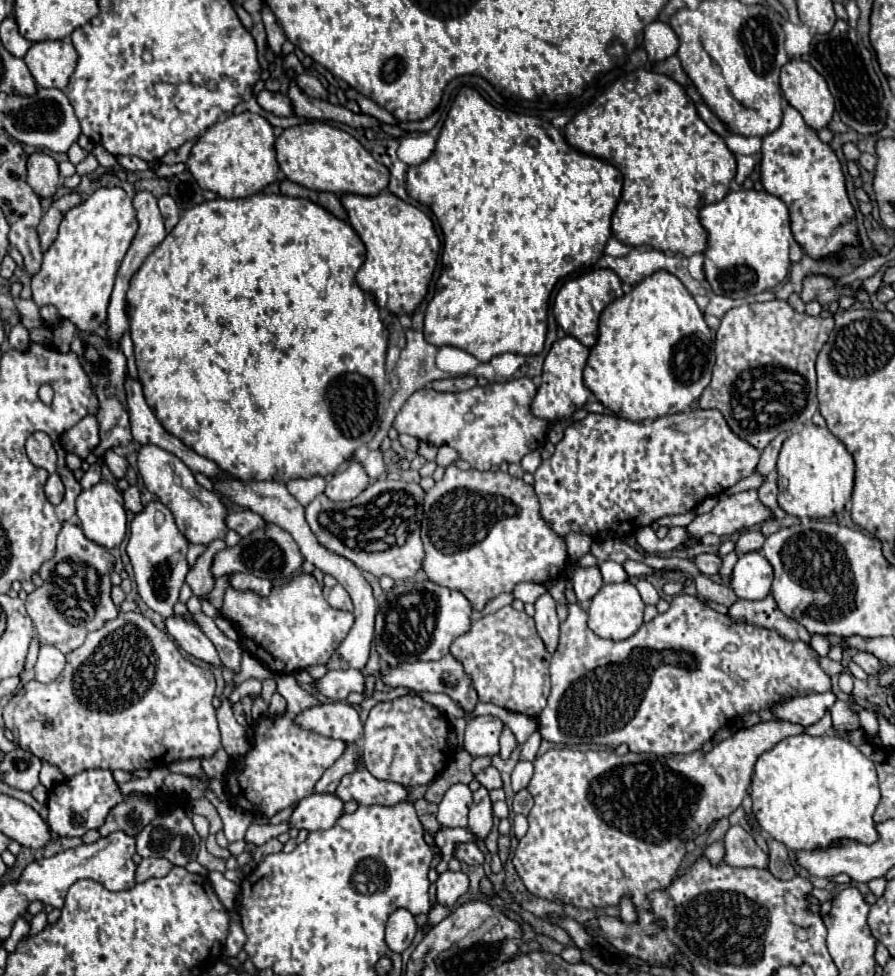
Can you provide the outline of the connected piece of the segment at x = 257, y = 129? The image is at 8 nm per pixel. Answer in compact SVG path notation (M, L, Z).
M233 114L199 136L185 162L193 178L203 190L211 190L221 198L247 198L261 192L277 180L279 164L275 158L273 126L259 114Z

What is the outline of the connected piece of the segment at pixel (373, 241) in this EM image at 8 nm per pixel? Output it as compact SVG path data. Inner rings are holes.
M381 192L377 196L343 194L341 204L347 212L347 222L367 250L365 266L357 272L357 284L375 296L377 306L395 314L413 314L427 294L441 246L431 218L391 192Z

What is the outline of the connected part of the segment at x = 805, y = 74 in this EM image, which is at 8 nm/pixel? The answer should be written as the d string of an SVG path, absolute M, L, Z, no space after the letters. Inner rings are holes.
M789 60L781 68L781 92L811 128L821 130L831 122L833 96L825 78L809 62Z

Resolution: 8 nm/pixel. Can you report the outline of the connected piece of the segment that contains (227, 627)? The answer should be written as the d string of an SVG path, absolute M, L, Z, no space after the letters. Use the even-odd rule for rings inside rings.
M215 618L215 624L217 624L217 628L227 636L227 638L231 638L231 640L239 640L241 636L239 636L239 630L229 622L229 620L225 620L225 618Z

